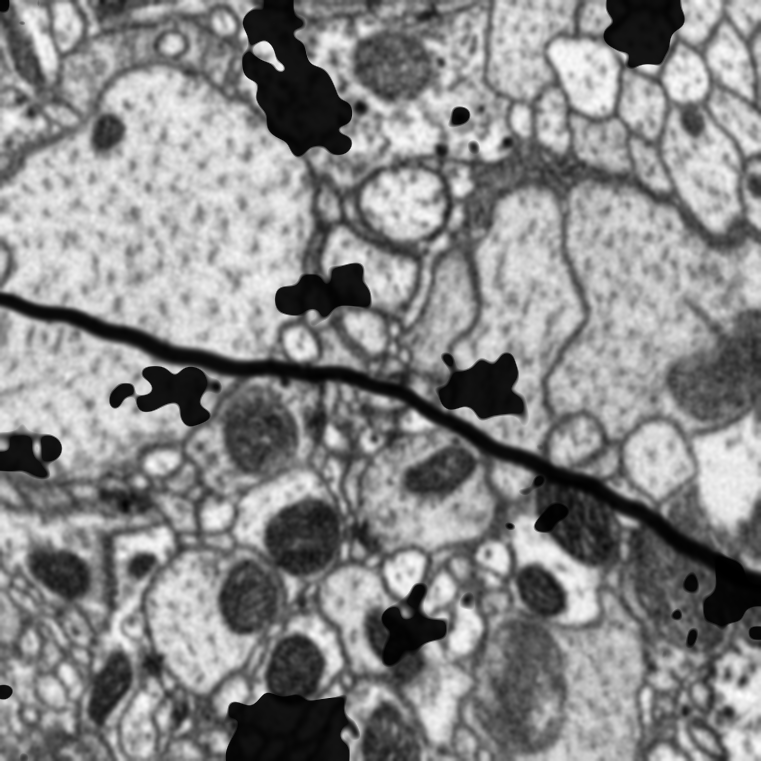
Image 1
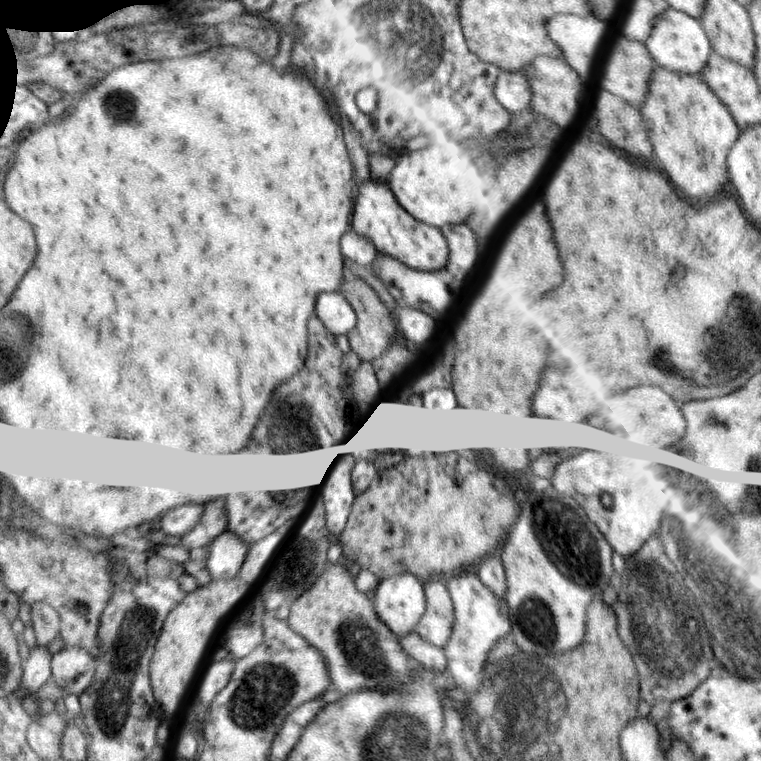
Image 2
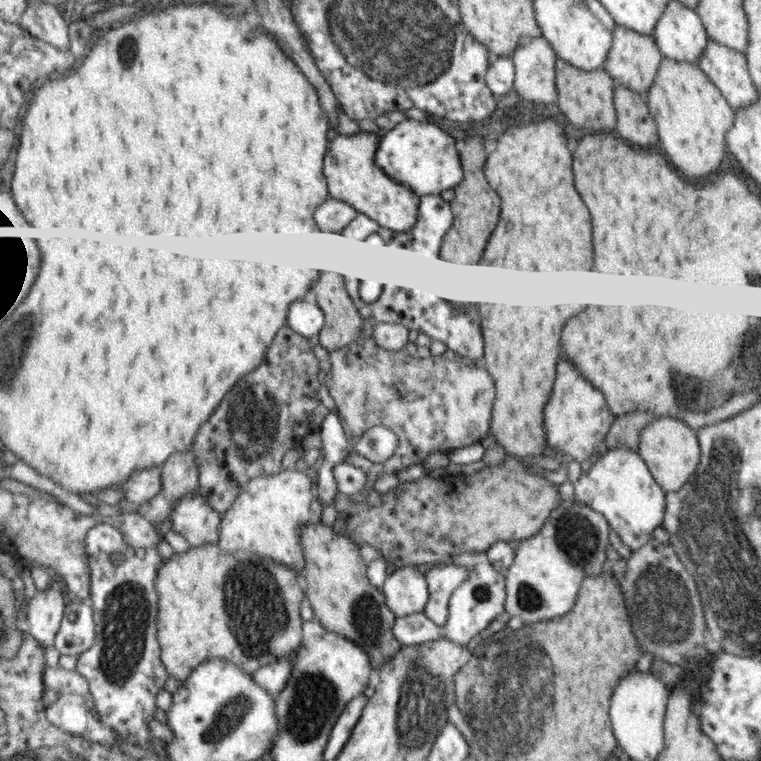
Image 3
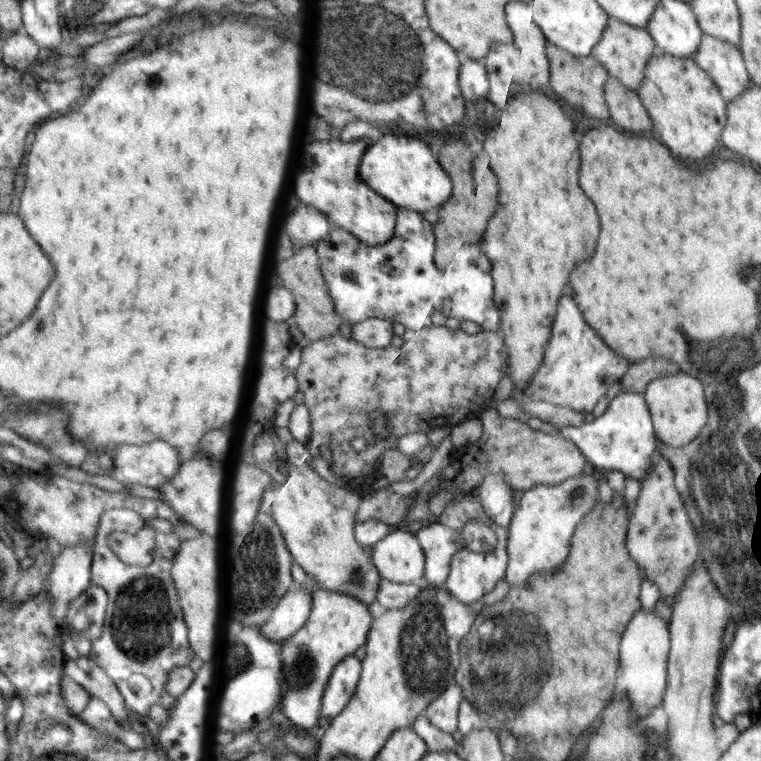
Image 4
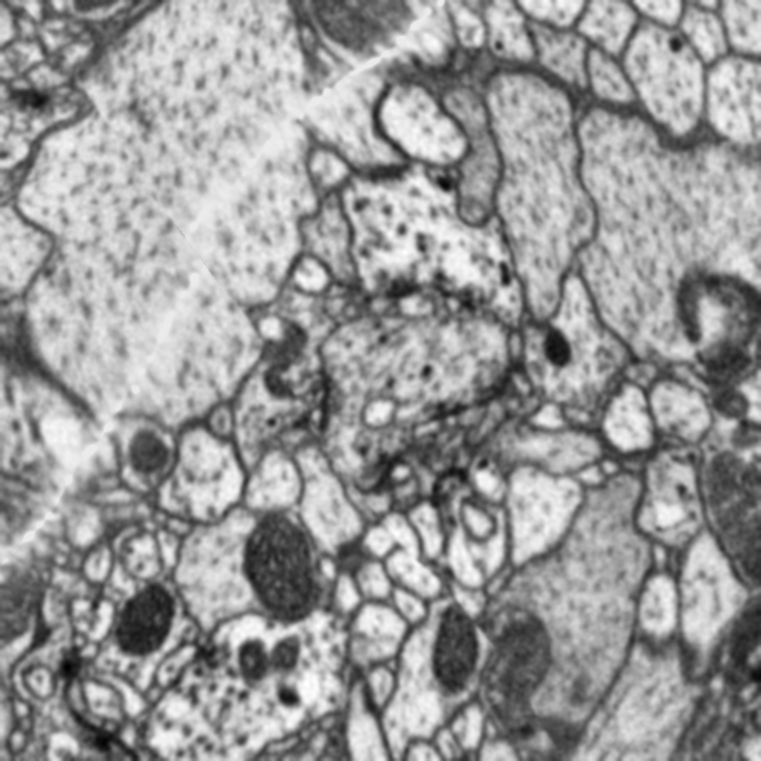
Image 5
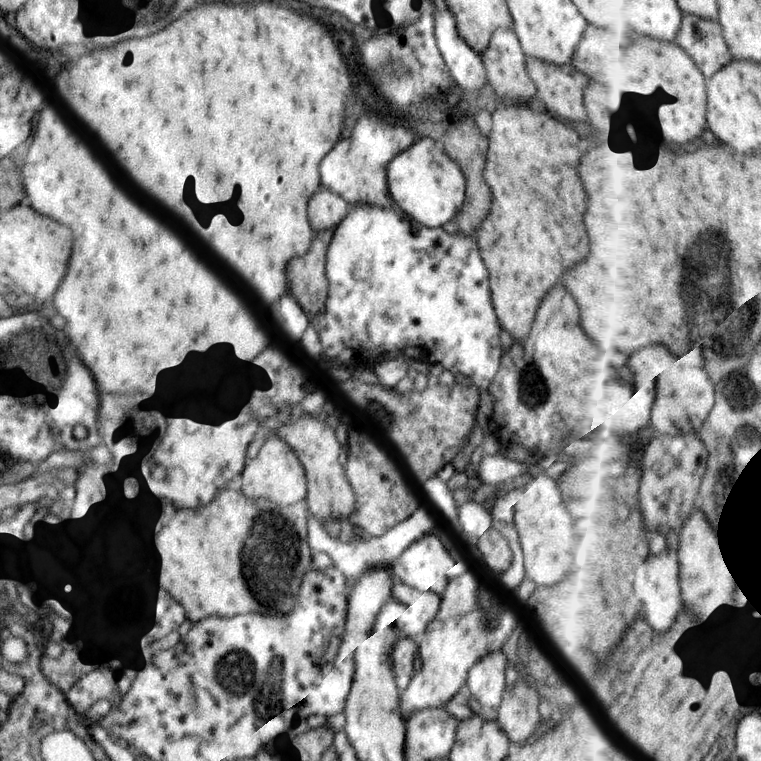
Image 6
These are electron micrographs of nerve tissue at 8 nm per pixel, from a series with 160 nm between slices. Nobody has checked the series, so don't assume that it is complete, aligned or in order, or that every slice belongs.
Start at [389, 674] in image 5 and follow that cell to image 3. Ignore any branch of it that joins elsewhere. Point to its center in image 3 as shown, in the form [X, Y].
[350, 717]

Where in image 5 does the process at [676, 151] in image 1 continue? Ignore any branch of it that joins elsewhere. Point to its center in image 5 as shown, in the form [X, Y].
[667, 75]

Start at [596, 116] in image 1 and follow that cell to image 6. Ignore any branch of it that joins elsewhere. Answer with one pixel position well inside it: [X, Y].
[545, 19]

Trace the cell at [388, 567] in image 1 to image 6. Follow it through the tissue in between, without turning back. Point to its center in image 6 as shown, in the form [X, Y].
[427, 565]

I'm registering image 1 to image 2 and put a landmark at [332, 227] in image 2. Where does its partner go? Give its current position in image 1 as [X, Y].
[300, 247]

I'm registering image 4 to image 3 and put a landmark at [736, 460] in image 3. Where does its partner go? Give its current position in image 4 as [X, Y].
[740, 417]

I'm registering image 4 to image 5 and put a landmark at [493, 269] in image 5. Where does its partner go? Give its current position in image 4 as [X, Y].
[479, 280]

